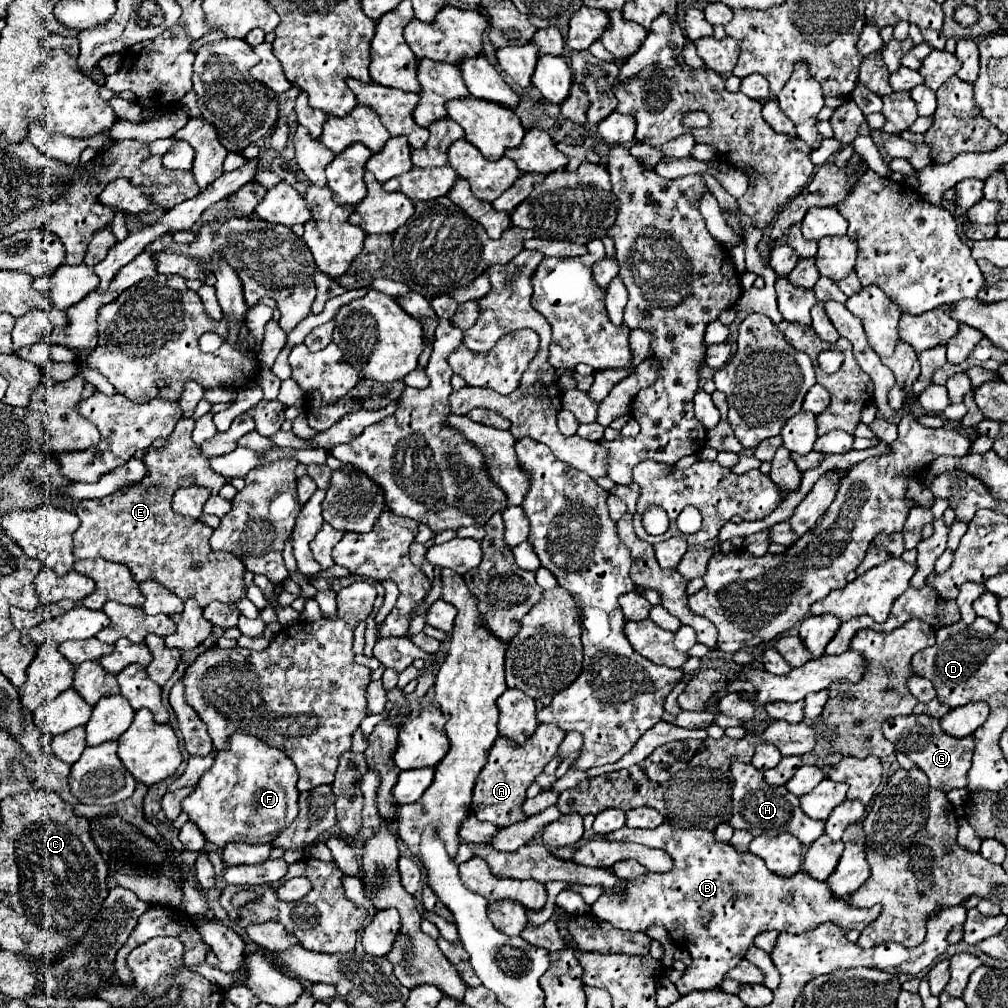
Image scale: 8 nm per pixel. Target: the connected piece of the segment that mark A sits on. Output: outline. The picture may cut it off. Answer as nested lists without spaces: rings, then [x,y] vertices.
[[[538,725],[534,735],[522,745],[500,735],[494,741],[492,749],[488,751],[488,761],[476,779],[472,805],[470,805],[472,813],[480,821],[490,821],[496,827],[508,827],[512,823],[524,821],[526,813],[522,811],[522,803],[526,801],[526,789],[542,773],[546,763],[556,755],[564,737],[566,737],[566,731],[562,731],[556,725]]]

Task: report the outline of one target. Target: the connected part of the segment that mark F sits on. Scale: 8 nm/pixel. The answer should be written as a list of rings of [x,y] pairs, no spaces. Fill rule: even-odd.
[[[236,733],[230,749],[216,753],[214,765],[202,775],[196,789],[182,801],[182,811],[198,825],[204,837],[218,849],[232,841],[272,843],[298,815],[298,773],[294,763],[258,737]]]

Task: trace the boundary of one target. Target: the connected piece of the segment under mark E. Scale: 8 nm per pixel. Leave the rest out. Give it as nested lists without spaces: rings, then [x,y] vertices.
[[[180,419],[168,437],[170,443],[164,449],[152,449],[144,455],[148,475],[128,491],[114,491],[102,499],[76,503],[76,515],[82,525],[74,533],[74,557],[102,557],[124,563],[136,581],[152,579],[184,601],[196,599],[200,607],[206,607],[210,601],[238,603],[246,597],[244,563],[232,553],[212,551],[208,545],[212,529],[202,521],[170,511],[170,499],[178,489],[178,479],[194,477],[198,485],[208,487],[212,495],[217,495],[226,483],[224,477],[208,469],[208,457],[204,457],[192,441],[192,429],[194,419]]]

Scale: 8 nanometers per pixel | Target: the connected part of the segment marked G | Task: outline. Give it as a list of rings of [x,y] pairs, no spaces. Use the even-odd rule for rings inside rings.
[[[906,715],[906,717],[892,717],[882,723],[884,737],[894,745],[898,753],[904,753],[910,757],[918,769],[922,769],[930,785],[934,789],[940,789],[944,793],[952,789],[962,789],[968,785],[968,769],[972,765],[972,753],[974,753],[974,737],[950,737],[940,729],[940,721],[930,715]]]

